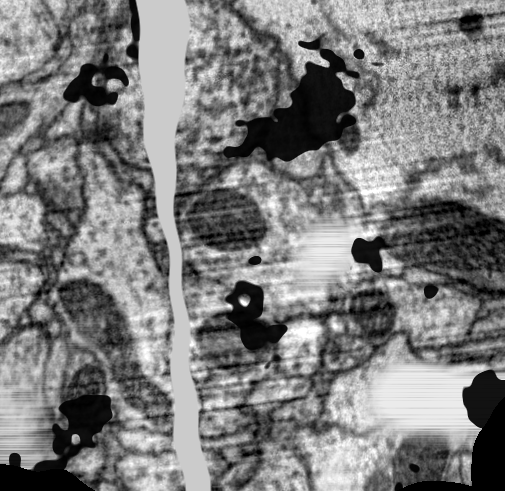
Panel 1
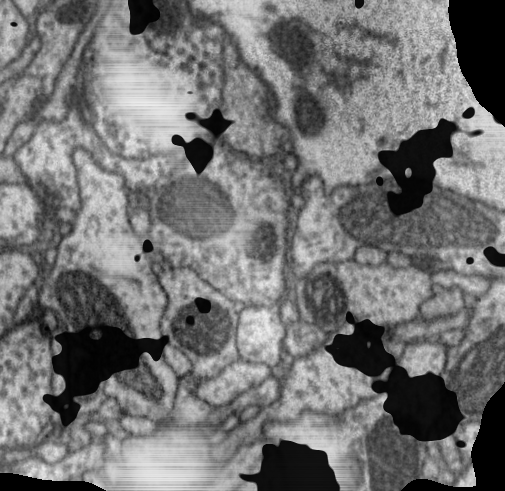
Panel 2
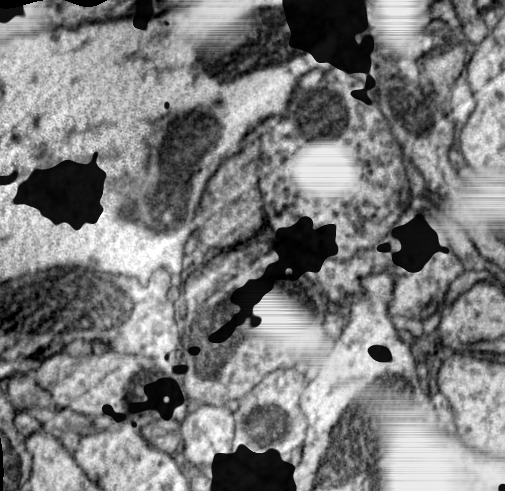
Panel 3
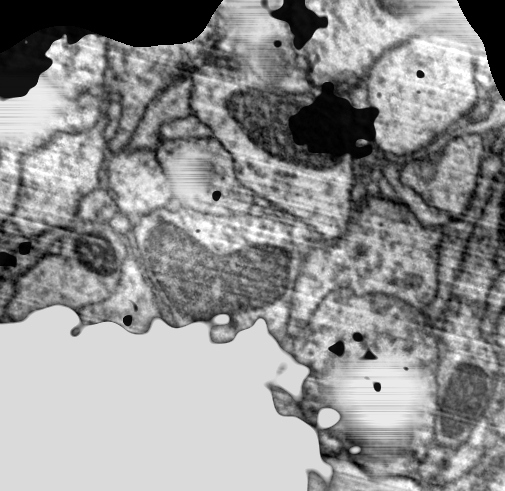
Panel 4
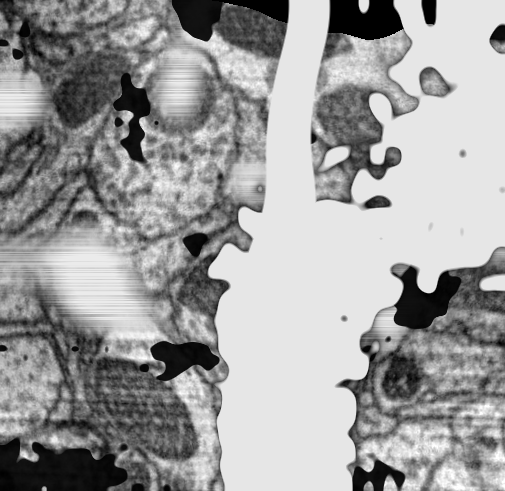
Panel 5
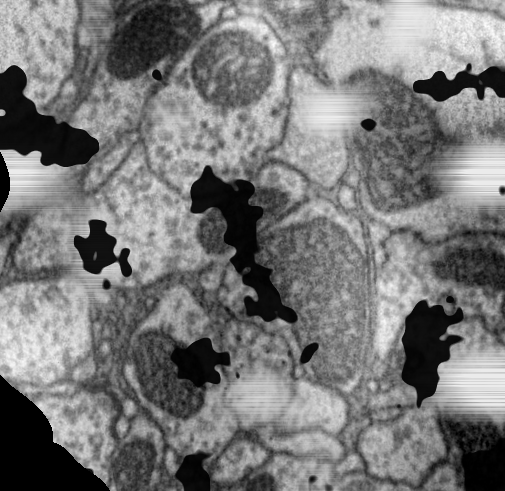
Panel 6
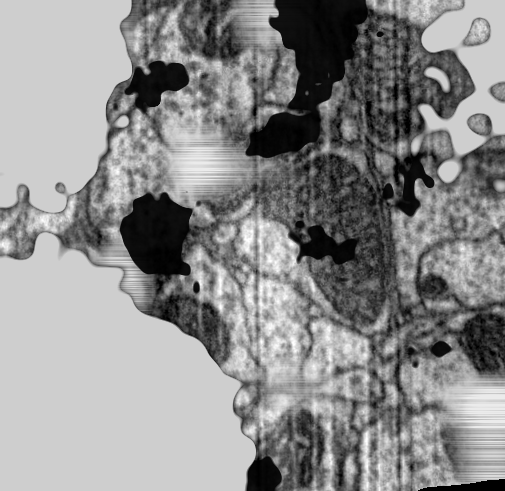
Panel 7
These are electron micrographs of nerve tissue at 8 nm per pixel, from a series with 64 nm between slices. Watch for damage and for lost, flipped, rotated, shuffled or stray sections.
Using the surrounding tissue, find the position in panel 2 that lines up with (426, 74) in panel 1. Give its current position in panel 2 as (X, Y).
(391, 50)

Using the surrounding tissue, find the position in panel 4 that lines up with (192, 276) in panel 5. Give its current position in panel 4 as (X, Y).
(283, 275)

